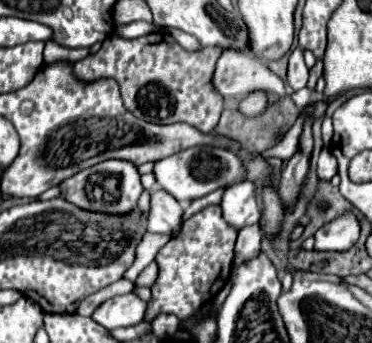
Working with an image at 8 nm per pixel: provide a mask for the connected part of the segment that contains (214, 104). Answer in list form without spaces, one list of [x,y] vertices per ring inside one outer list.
[[[156,31],[146,37],[122,39],[110,37],[102,43],[100,51],[88,55],[74,65],[78,81],[94,81],[112,77],[120,85],[126,109],[138,119],[150,123],[188,123],[202,133],[212,133],[222,113],[222,95],[212,85],[212,75],[222,49],[206,47],[202,51],[186,51],[174,41],[168,31]]]

